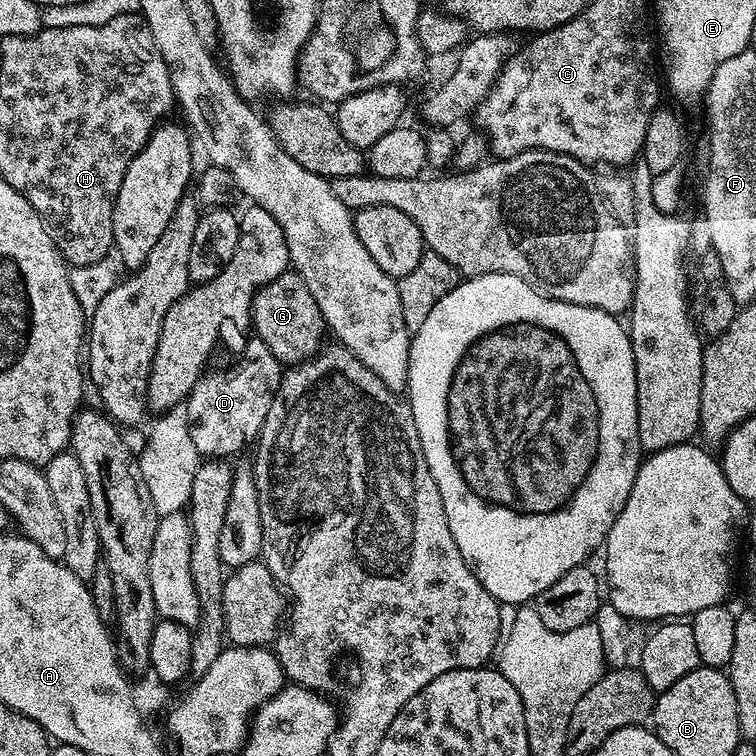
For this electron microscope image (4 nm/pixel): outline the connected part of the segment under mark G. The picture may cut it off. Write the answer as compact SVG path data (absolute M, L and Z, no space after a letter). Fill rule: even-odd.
M295 270L283 272L274 282L263 284L252 299L251 327L256 327L255 335L278 358L281 365L301 364L320 351L325 343L326 325L318 306L314 302L314 294L306 286L306 282Z

